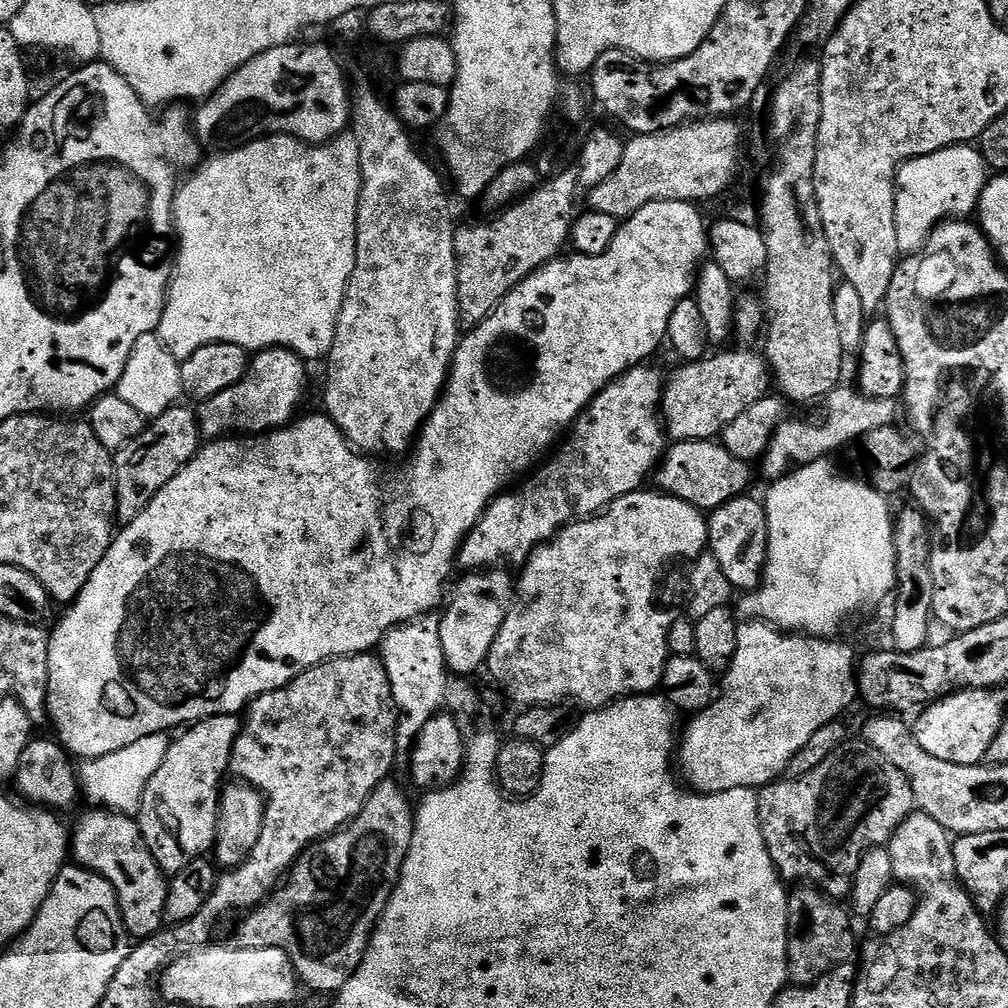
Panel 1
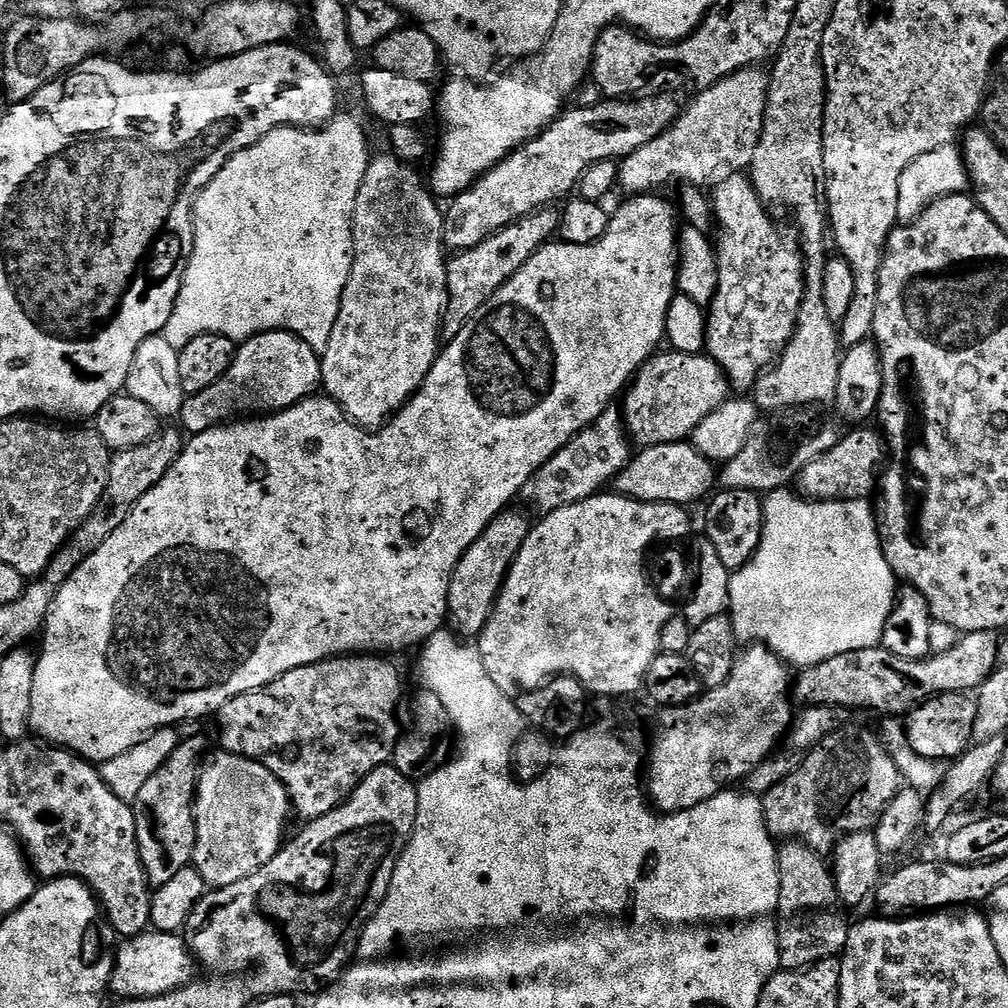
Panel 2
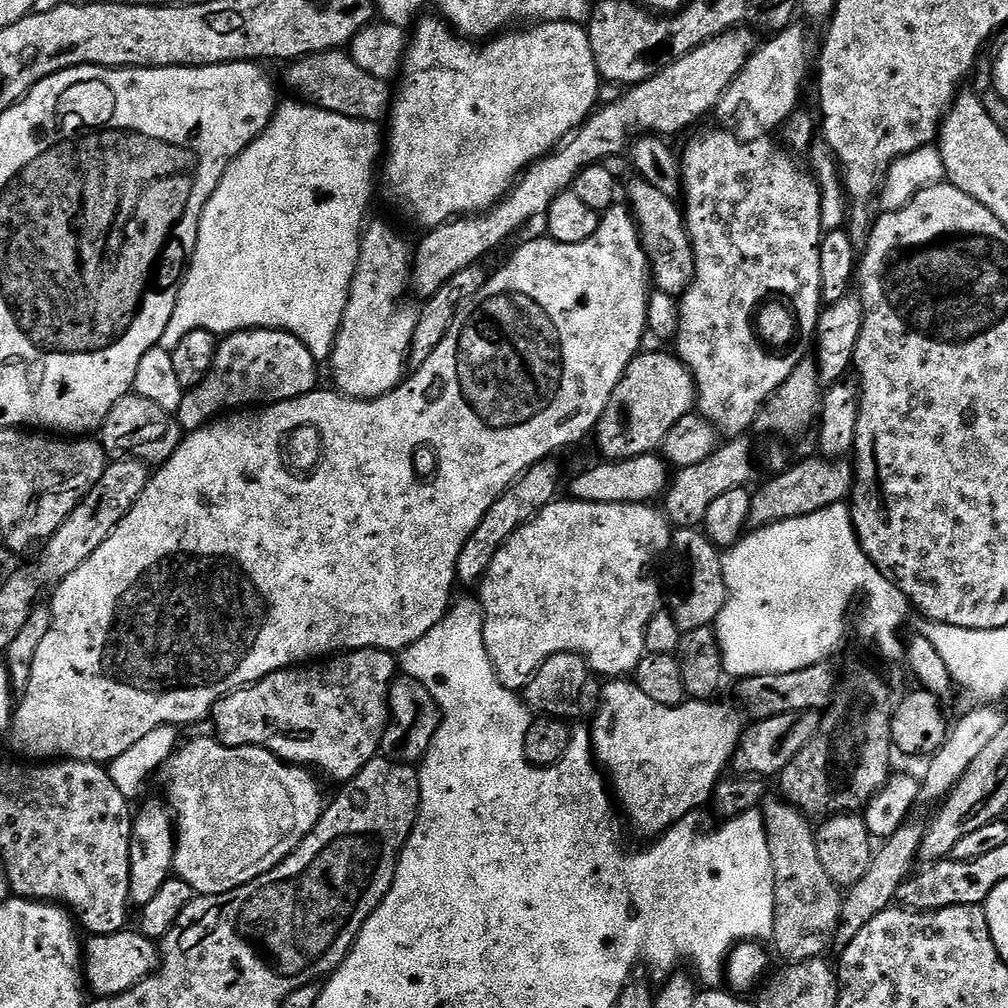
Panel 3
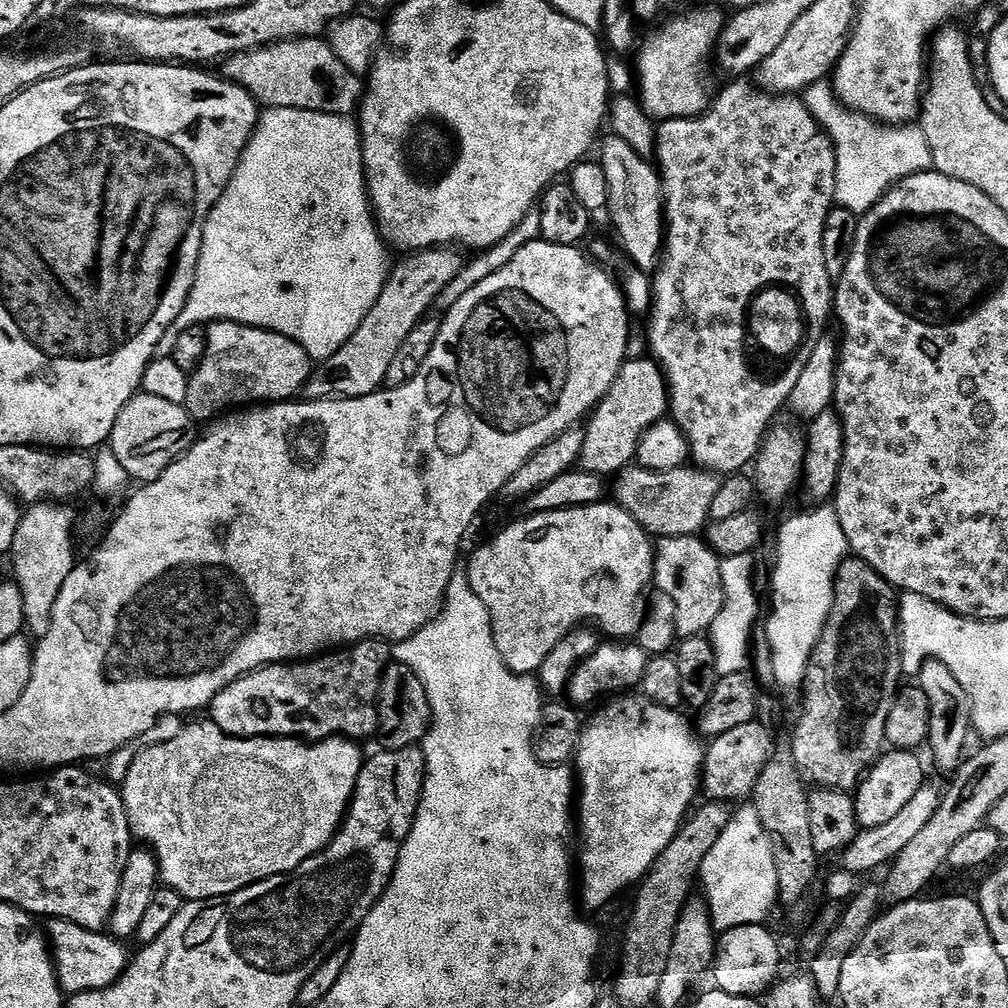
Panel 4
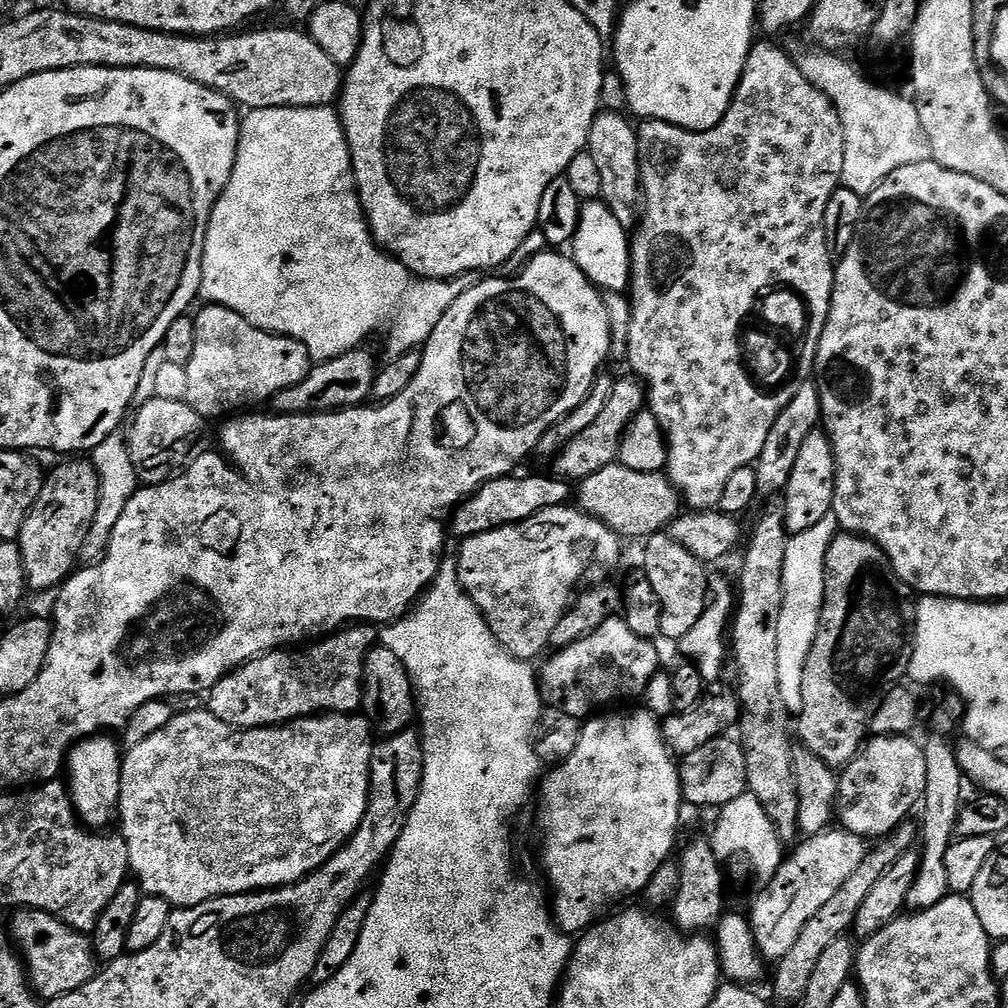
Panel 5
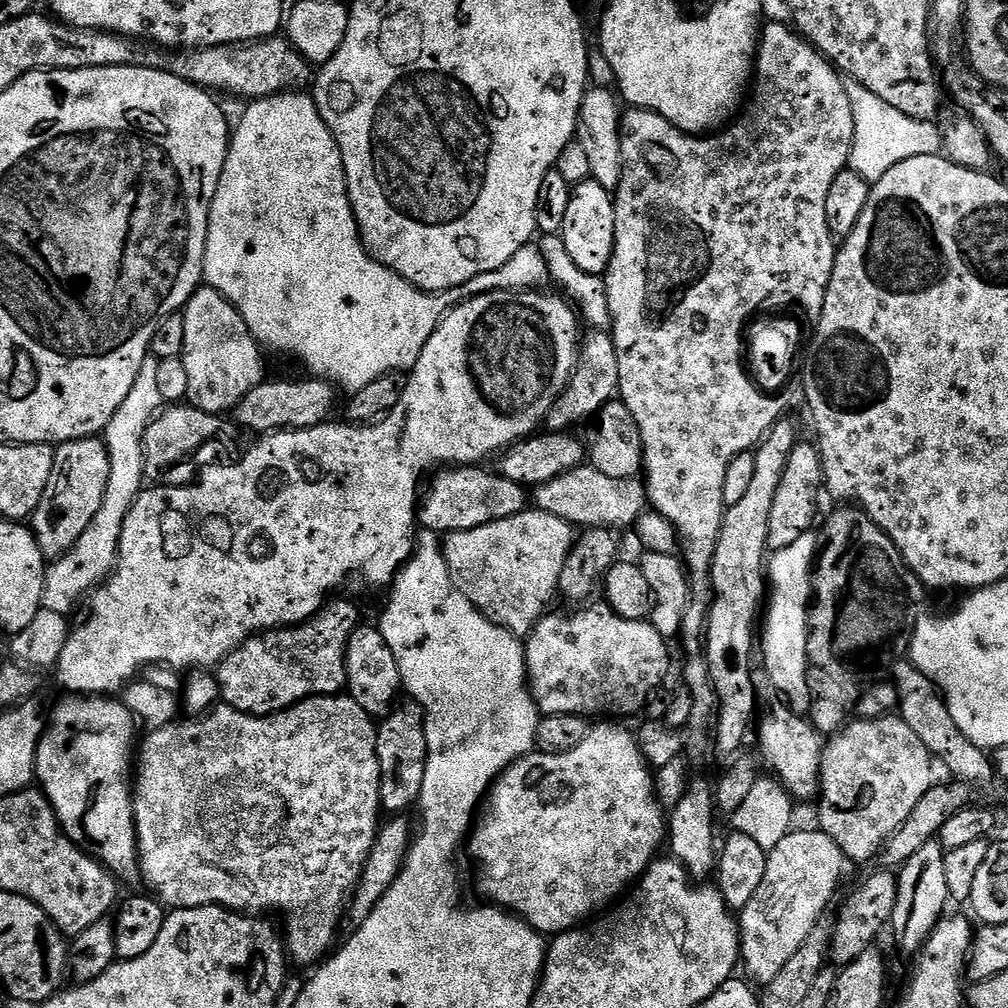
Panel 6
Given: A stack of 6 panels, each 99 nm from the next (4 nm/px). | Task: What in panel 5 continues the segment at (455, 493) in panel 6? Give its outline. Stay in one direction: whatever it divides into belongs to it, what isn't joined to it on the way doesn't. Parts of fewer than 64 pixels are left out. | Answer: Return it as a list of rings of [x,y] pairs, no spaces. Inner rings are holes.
[[[555,474],[548,476],[499,476],[486,482],[477,492],[473,492],[468,499],[456,505],[450,516],[450,532],[456,538],[486,534],[486,530],[498,530],[502,526],[510,526],[530,518],[547,508],[558,508],[573,499],[574,488],[567,480],[561,480]]]

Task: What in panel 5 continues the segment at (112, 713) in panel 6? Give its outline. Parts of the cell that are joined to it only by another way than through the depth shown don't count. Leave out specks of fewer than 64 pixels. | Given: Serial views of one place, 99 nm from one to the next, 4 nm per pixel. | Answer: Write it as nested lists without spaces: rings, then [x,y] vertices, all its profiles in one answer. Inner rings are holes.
[[[97,734],[72,745],[66,761],[66,783],[70,789],[72,806],[76,815],[87,827],[103,829],[113,823],[120,803],[120,765],[122,748],[111,740],[111,735]],[[120,747],[120,748],[119,748]]]

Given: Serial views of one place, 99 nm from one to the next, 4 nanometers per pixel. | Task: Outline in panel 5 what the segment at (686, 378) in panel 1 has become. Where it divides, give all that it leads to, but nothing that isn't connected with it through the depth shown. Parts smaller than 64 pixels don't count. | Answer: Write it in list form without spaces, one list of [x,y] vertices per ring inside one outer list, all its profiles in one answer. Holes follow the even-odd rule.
[[[636,378],[632,380],[616,380],[612,385],[611,392],[608,393],[608,401],[602,406],[602,414],[592,425],[586,426],[582,434],[574,434],[564,444],[564,449],[556,453],[551,461],[551,471],[559,476],[561,480],[569,482],[579,482],[594,474],[597,470],[602,470],[602,466],[610,466],[617,463],[620,455],[620,444],[624,441],[624,431],[632,423],[646,404],[646,392],[641,381]]]

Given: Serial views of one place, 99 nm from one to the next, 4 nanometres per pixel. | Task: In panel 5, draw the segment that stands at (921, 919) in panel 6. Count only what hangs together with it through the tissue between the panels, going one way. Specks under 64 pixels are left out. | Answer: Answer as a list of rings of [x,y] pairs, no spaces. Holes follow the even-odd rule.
[[[948,694],[948,697],[945,698],[944,701],[941,702],[940,705],[936,708],[936,713],[932,716],[932,728],[936,733],[933,734],[932,737],[929,738],[928,741],[923,741],[922,747],[924,749],[924,757],[926,758],[926,790],[924,791],[924,799],[922,801],[922,809],[924,808],[924,828],[922,824],[922,847],[919,849],[920,854],[920,865],[918,866],[918,874],[914,878],[914,886],[910,886],[910,894],[908,895],[908,903],[907,907],[912,910],[919,910],[921,908],[929,908],[930,906],[934,906],[938,902],[942,902],[948,895],[950,895],[948,891],[948,883],[946,882],[946,850],[948,847],[952,844],[952,841],[954,837],[956,836],[956,819],[958,818],[958,814],[960,813],[960,806],[962,803],[962,797],[960,795],[964,792],[964,784],[966,785],[966,777],[961,770],[961,768],[958,766],[958,758],[956,757],[956,750],[953,744],[953,741],[948,741],[946,737],[943,736],[940,732],[952,732],[961,727],[962,721],[964,719],[964,713],[966,709],[964,706],[964,699],[962,699],[960,696],[955,694]]]

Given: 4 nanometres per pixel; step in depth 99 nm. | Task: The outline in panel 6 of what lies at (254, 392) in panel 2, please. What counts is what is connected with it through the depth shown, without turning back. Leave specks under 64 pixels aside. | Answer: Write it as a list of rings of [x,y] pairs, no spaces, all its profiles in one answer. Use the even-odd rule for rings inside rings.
[[[207,286],[197,288],[184,305],[182,315],[186,322],[186,342],[182,359],[186,366],[186,375],[190,378],[187,403],[211,416],[220,416],[225,414],[224,412],[231,413],[240,405],[240,400],[246,398],[250,390],[254,390],[254,386],[263,384],[266,379],[264,360],[260,357],[261,345],[257,344],[250,334],[242,314],[238,314],[234,305],[213,288]]]

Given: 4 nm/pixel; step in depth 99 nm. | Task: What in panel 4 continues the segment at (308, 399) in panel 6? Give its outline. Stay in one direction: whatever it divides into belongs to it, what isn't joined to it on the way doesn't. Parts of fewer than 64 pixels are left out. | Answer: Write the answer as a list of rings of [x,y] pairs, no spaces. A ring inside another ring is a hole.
[[[441,246],[424,248],[421,252],[407,253],[391,265],[388,281],[384,283],[378,302],[366,314],[362,326],[346,341],[329,360],[319,361],[312,369],[308,383],[302,392],[309,400],[353,400],[368,396],[384,388],[386,370],[398,355],[402,342],[410,335],[410,330],[429,315],[432,303],[439,301],[441,293],[454,282],[454,278],[464,269],[465,257],[460,257],[455,247]]]

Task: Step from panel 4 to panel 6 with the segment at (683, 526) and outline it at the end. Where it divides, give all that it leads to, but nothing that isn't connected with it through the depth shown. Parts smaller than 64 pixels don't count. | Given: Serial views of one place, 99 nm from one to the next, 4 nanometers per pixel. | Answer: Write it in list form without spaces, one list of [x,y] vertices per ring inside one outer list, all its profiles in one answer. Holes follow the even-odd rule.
[[[591,466],[575,468],[550,482],[540,484],[534,490],[534,504],[539,511],[554,514],[554,518],[562,518],[580,530],[631,529],[638,517],[649,507],[647,487],[639,479],[609,478],[608,475],[602,474],[602,470]]]

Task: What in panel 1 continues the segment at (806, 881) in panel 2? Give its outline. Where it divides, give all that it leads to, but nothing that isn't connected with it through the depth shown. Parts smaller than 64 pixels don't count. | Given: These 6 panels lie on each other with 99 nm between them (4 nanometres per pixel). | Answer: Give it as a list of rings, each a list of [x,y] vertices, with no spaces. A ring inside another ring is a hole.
[[[811,886],[793,888],[796,889],[788,892],[788,979],[793,985],[799,986],[818,982],[818,978],[834,970],[834,966],[849,963],[857,955],[858,940],[856,944],[856,936],[852,933],[853,917],[843,903],[825,896],[818,888]]]

